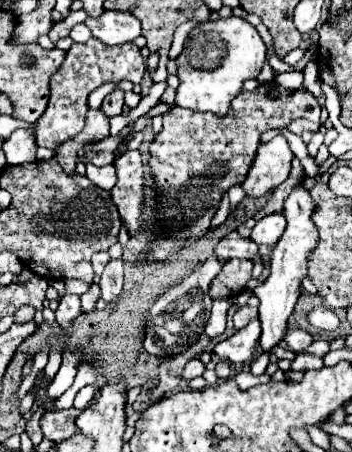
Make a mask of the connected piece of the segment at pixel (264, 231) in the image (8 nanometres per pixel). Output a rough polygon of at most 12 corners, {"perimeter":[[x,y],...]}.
{"perimeter":[[282,213],[256,221],[250,239],[258,245],[274,245],[284,233]]}

